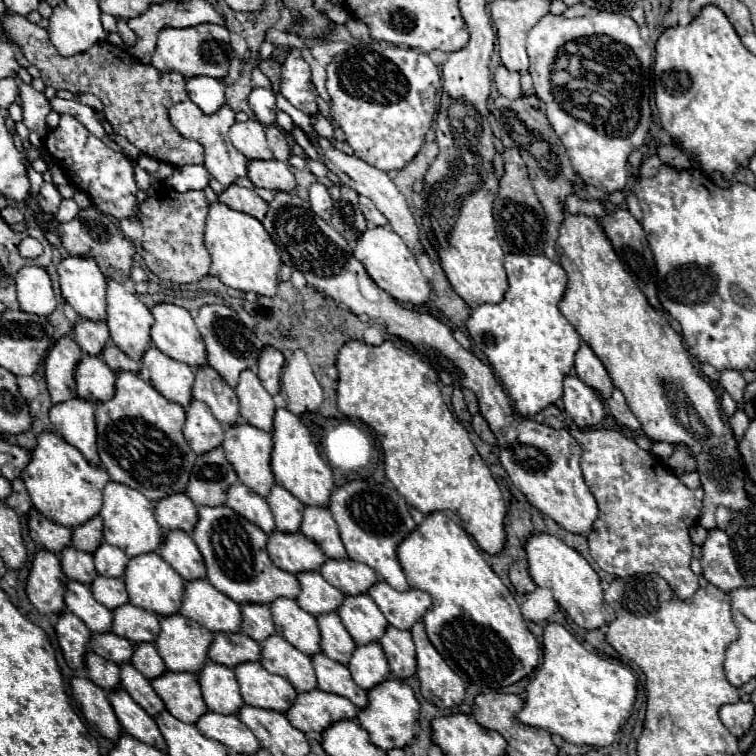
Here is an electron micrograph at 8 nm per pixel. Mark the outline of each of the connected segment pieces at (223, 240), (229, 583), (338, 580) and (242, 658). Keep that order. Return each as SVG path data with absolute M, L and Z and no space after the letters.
M223 203L209 205L205 247L211 255L211 275L219 277L227 287L267 297L273 297L277 293L277 283L279 283L277 275L281 269L281 259L277 255L277 247L271 241L269 233L255 217L241 211L233 211Z
M221 505L221 507L199 507L199 523L193 531L193 541L197 543L205 565L207 565L207 581L217 587L217 591L229 595L229 599L233 599L239 605L245 603L273 603L279 597L287 597L287 599L295 599L297 591L301 591L301 587L297 587L297 577L277 569L271 561L269 555L265 551L265 543L267 543L267 533L263 533L257 525L249 523L247 519L243 519L239 513L235 513L233 509Z
M327 559L319 571L325 581L333 583L333 587L337 587L343 595L361 595L367 593L373 583L379 583L379 577L371 567L351 559Z
M217 633L209 647L209 659L233 669L247 661L259 661L261 645L243 633Z

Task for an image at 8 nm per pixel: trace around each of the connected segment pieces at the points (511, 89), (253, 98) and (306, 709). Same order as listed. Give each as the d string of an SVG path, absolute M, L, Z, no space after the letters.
M499 65L495 69L495 83L501 95L505 95L507 99L519 99L521 97L521 83L519 83L519 73L513 73L509 69L505 69L503 65Z
M253 89L249 95L249 105L251 111L255 113L255 117L263 123L263 125L273 125L275 123L275 95L269 89Z
M315 689L309 693L299 693L285 717L299 731L323 733L337 721L355 719L357 713L359 709L347 697Z

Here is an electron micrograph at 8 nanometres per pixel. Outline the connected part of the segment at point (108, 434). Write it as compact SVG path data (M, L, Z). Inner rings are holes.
M117 373L115 385L115 397L107 403L99 403L95 409L99 431L97 447L105 471L113 481L137 489L151 501L183 493L189 481L189 471L197 459L181 433L185 425L183 407L167 401L135 373Z

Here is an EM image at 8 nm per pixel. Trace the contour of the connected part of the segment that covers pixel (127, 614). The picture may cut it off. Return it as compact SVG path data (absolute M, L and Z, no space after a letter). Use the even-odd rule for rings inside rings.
M125 603L113 611L113 633L131 643L153 643L157 639L157 615Z

